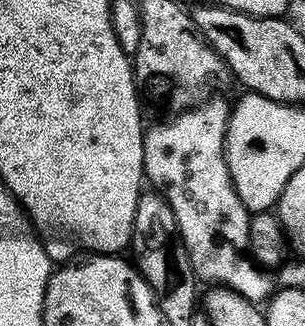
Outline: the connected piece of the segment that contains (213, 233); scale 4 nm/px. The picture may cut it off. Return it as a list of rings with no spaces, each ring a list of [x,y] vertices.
[[[208,97],[191,107],[174,115],[175,130],[148,129],[143,136],[143,160],[145,174],[150,185],[162,193],[163,199],[175,207],[179,233],[183,236],[183,243],[187,255],[191,257],[191,267],[196,275],[203,278],[207,284],[224,286],[237,292],[245,300],[256,304],[266,303],[276,289],[277,283],[270,278],[266,269],[256,266],[247,252],[247,237],[249,236],[249,220],[251,214],[241,204],[241,196],[231,183],[227,171],[227,161],[223,155],[223,138],[227,135],[227,115],[229,104],[221,98]]]

